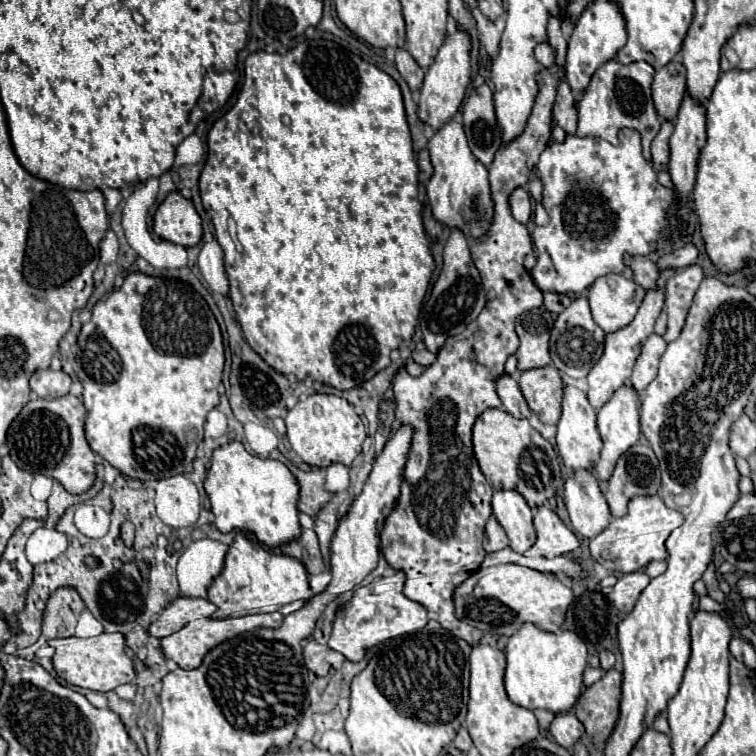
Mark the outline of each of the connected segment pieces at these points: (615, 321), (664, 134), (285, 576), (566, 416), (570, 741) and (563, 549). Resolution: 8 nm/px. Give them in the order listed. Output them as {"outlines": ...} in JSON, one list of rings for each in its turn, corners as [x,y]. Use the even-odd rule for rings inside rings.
{"outlines":[[[[622,275],[600,277],[588,291],[592,317],[606,333],[614,333],[636,317],[644,295],[644,287]]],[[[664,121],[660,127],[660,133],[652,141],[652,163],[656,171],[668,171],[668,161],[670,161],[670,147],[668,139],[674,131],[672,121]]],[[[242,531],[236,533],[234,543],[226,553],[226,563],[222,573],[208,587],[208,601],[212,601],[218,607],[216,613],[212,615],[214,619],[272,613],[292,601],[310,599],[312,595],[314,593],[308,585],[308,573],[298,559],[280,553],[276,557],[274,553],[252,543]]],[[[564,385],[564,401],[562,401],[562,417],[558,421],[558,431],[556,431],[556,447],[558,455],[562,457],[566,467],[580,469],[580,467],[594,467],[600,449],[602,449],[602,439],[596,429],[596,409],[590,405],[588,397],[584,391],[580,391],[574,385]]],[[[572,711],[558,713],[550,725],[550,733],[556,739],[556,743],[560,743],[566,749],[572,749],[574,743],[582,737],[584,725],[578,721],[578,717]]],[[[546,505],[534,509],[534,527],[536,527],[538,539],[524,555],[542,555],[552,559],[580,547],[580,541],[576,539],[576,535]]]]}

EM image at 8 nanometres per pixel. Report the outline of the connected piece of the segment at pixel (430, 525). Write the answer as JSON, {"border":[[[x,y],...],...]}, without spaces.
{"border":[[[556,63],[550,69],[542,69],[538,73],[538,95],[536,95],[532,115],[526,123],[524,133],[520,137],[516,137],[514,141],[510,141],[508,145],[504,145],[496,153],[496,157],[488,169],[490,191],[494,197],[494,221],[490,223],[490,233],[486,233],[486,237],[482,237],[482,241],[474,241],[474,239],[470,241],[472,261],[480,271],[482,285],[486,291],[486,307],[470,325],[466,325],[466,329],[460,335],[446,339],[442,349],[438,349],[436,361],[432,365],[424,367],[422,375],[412,377],[402,367],[402,369],[398,369],[398,373],[392,381],[394,399],[396,399],[396,425],[398,427],[410,425],[412,427],[412,441],[410,441],[406,465],[402,471],[404,481],[400,485],[400,497],[384,521],[384,527],[380,533],[380,543],[382,543],[380,547],[382,547],[382,553],[384,553],[386,561],[390,563],[390,567],[406,573],[404,595],[408,599],[424,605],[428,611],[436,611],[438,623],[444,629],[448,629],[450,633],[454,633],[456,637],[464,639],[468,645],[476,645],[484,637],[484,631],[480,631],[472,625],[466,625],[456,617],[452,595],[454,595],[454,589],[462,581],[466,581],[472,573],[476,573],[480,569],[480,563],[486,557],[486,551],[482,547],[482,539],[484,539],[484,525],[486,525],[488,517],[492,515],[490,497],[494,491],[476,463],[476,457],[472,451],[472,425],[486,409],[502,407],[500,397],[496,393],[496,379],[504,373],[506,359],[518,349],[518,335],[514,331],[516,317],[528,309],[536,309],[542,305],[542,291],[534,285],[530,273],[522,265],[524,257],[528,253],[532,253],[532,239],[530,239],[528,229],[524,225],[520,225],[518,221],[514,221],[514,217],[510,213],[508,199],[516,187],[524,187],[528,183],[530,173],[532,173],[534,165],[538,163],[540,153],[546,149],[546,145],[550,141],[550,133],[552,133],[552,125],[554,125],[552,107],[554,107],[554,99],[556,99],[556,89],[562,79],[564,79],[564,67],[560,67]]]}

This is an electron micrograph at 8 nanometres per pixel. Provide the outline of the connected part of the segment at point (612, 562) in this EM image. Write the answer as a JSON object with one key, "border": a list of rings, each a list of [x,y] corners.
{"border":[[[660,495],[634,497],[628,503],[628,513],[624,517],[612,517],[608,527],[590,539],[590,557],[610,573],[632,573],[644,569],[650,561],[664,561],[668,557],[664,541],[682,525],[682,521],[684,517],[678,511],[668,509]]]}

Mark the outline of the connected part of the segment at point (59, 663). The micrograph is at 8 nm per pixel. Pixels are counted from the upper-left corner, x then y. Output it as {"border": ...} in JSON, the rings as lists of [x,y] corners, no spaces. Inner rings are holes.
{"border":[[[102,633],[96,637],[88,637],[88,639],[78,639],[78,637],[52,639],[52,641],[48,641],[48,645],[52,645],[56,649],[56,653],[52,657],[54,671],[68,685],[106,693],[106,691],[116,689],[118,685],[132,683],[136,679],[132,659],[126,655],[124,637],[120,633]]]}

